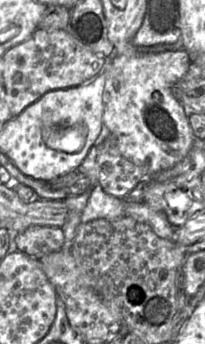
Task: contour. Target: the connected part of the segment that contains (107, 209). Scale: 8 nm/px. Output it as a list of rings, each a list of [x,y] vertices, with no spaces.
[[[99,184],[95,185],[82,212],[81,223],[96,219],[115,220],[125,216],[124,201],[107,194]]]

